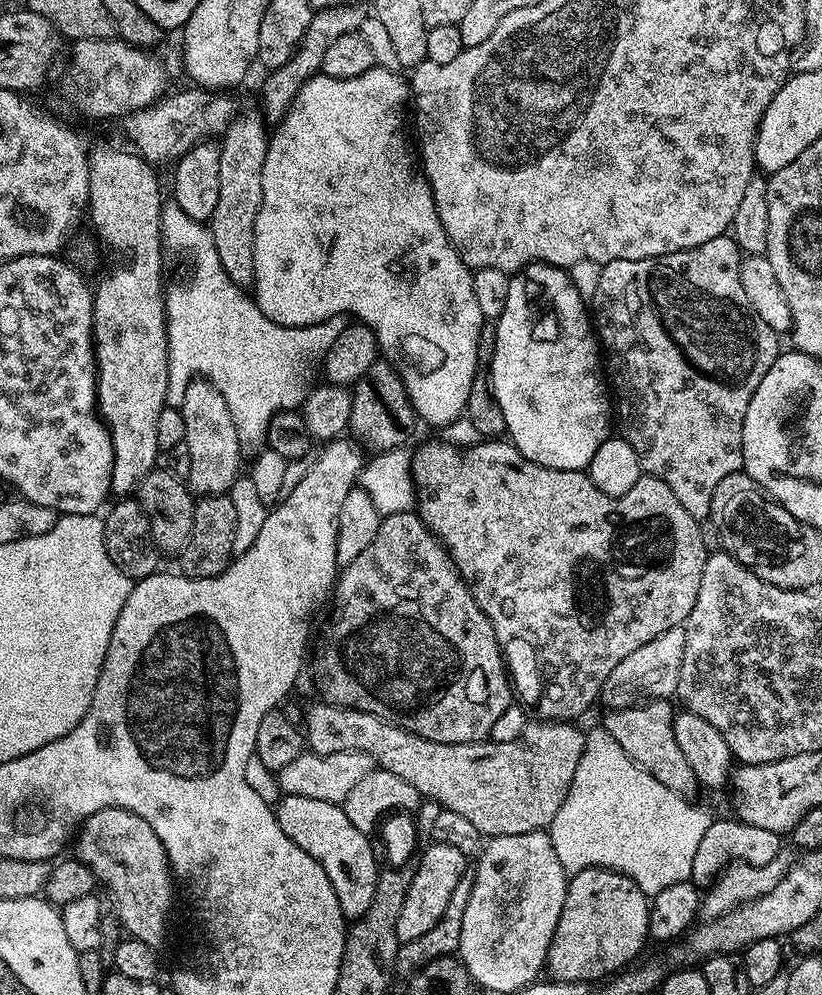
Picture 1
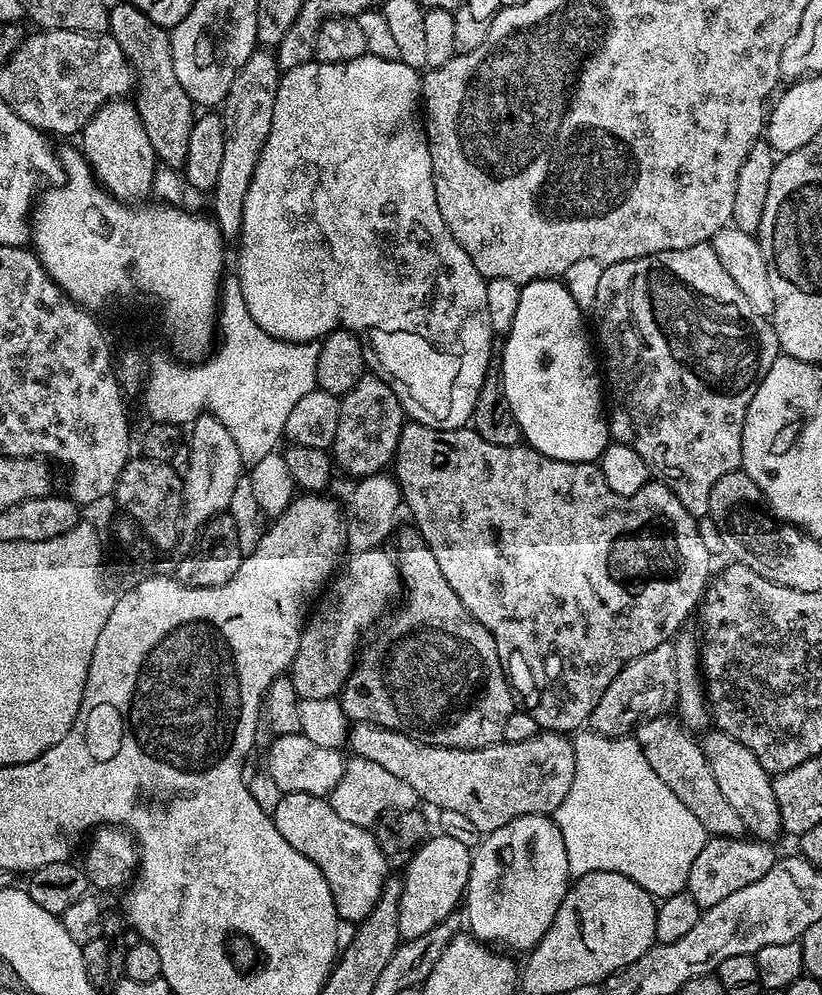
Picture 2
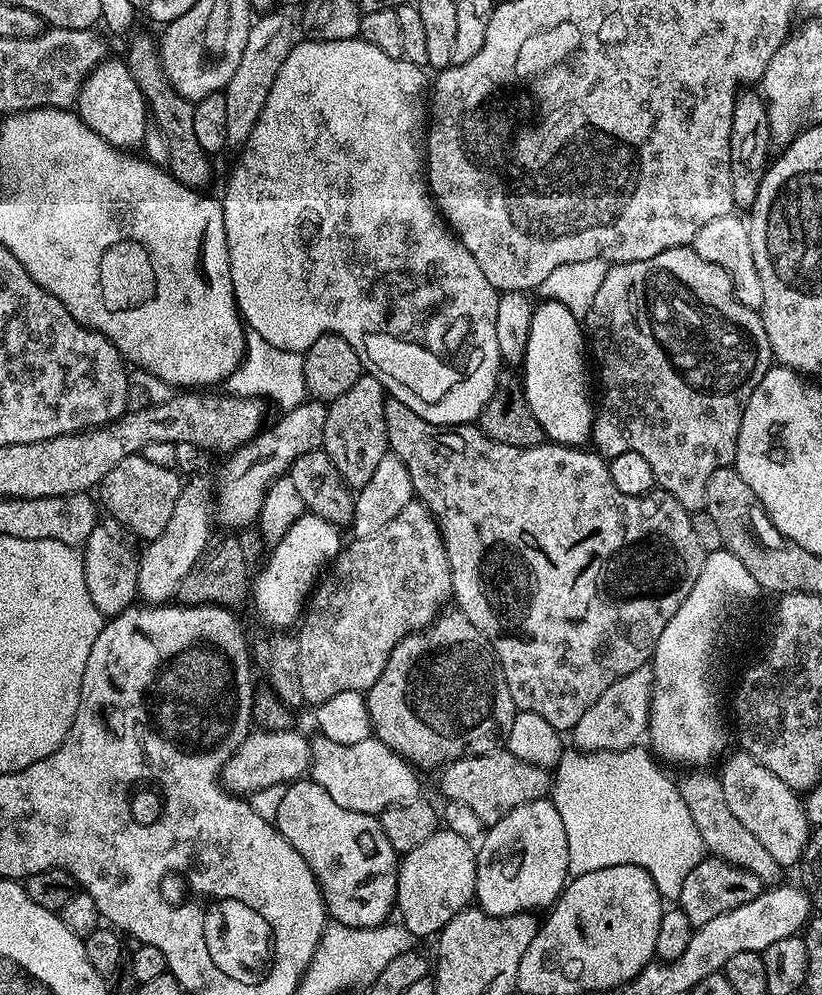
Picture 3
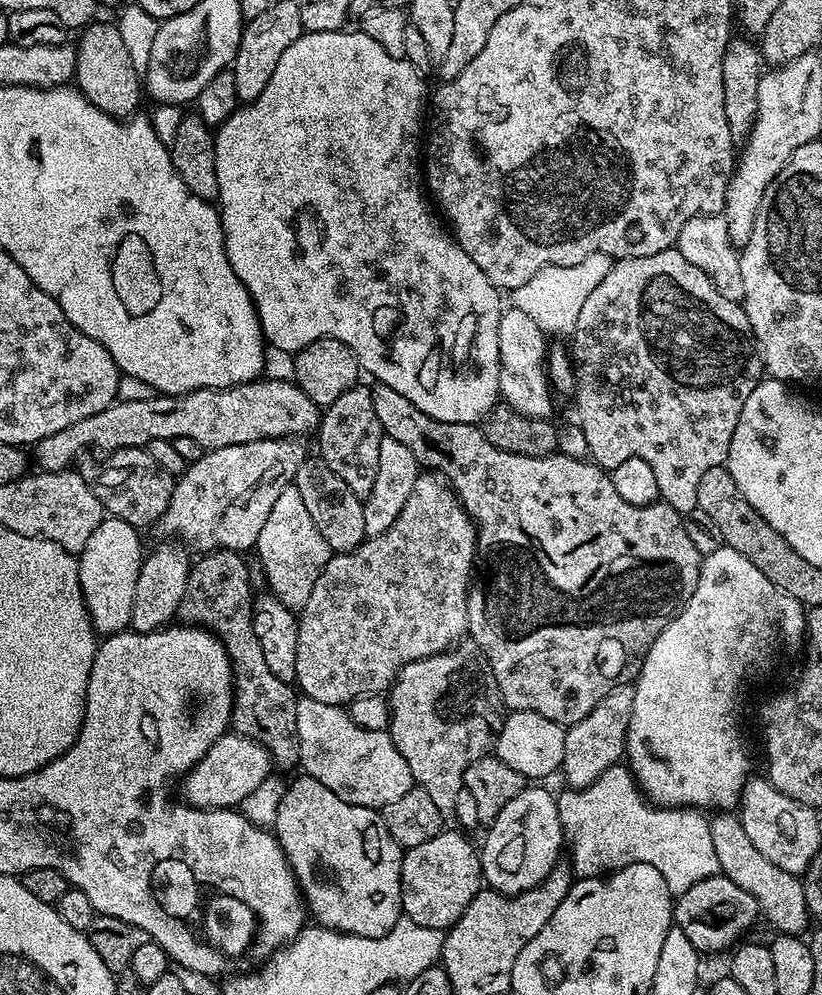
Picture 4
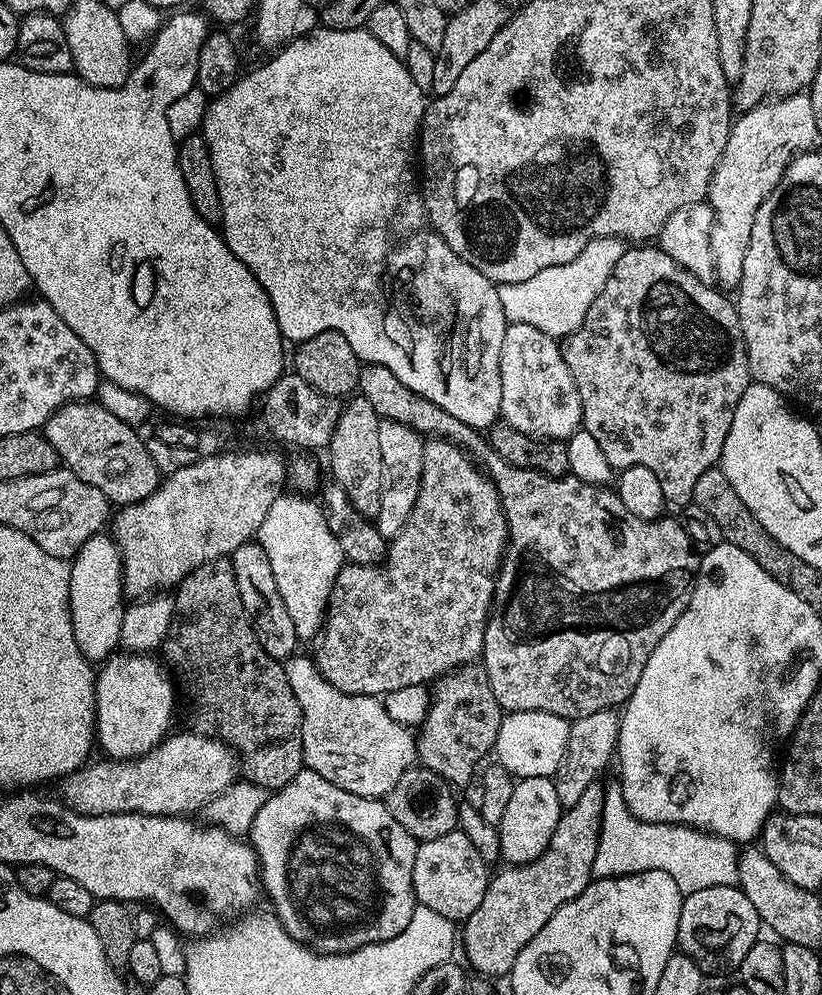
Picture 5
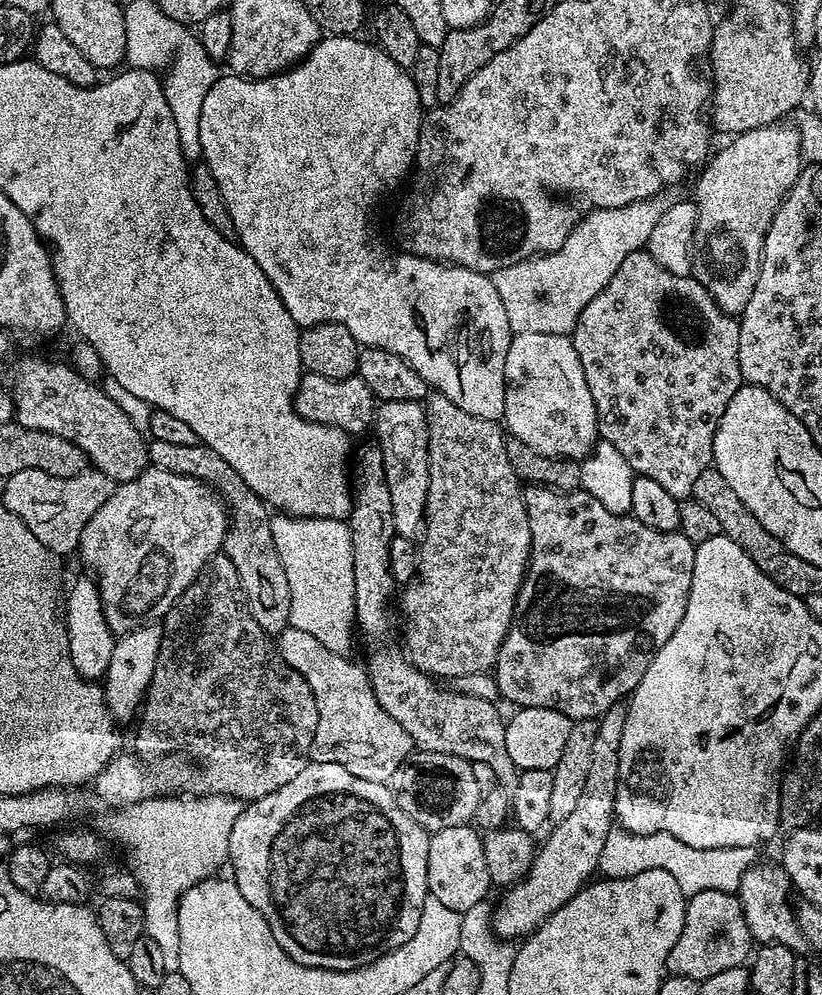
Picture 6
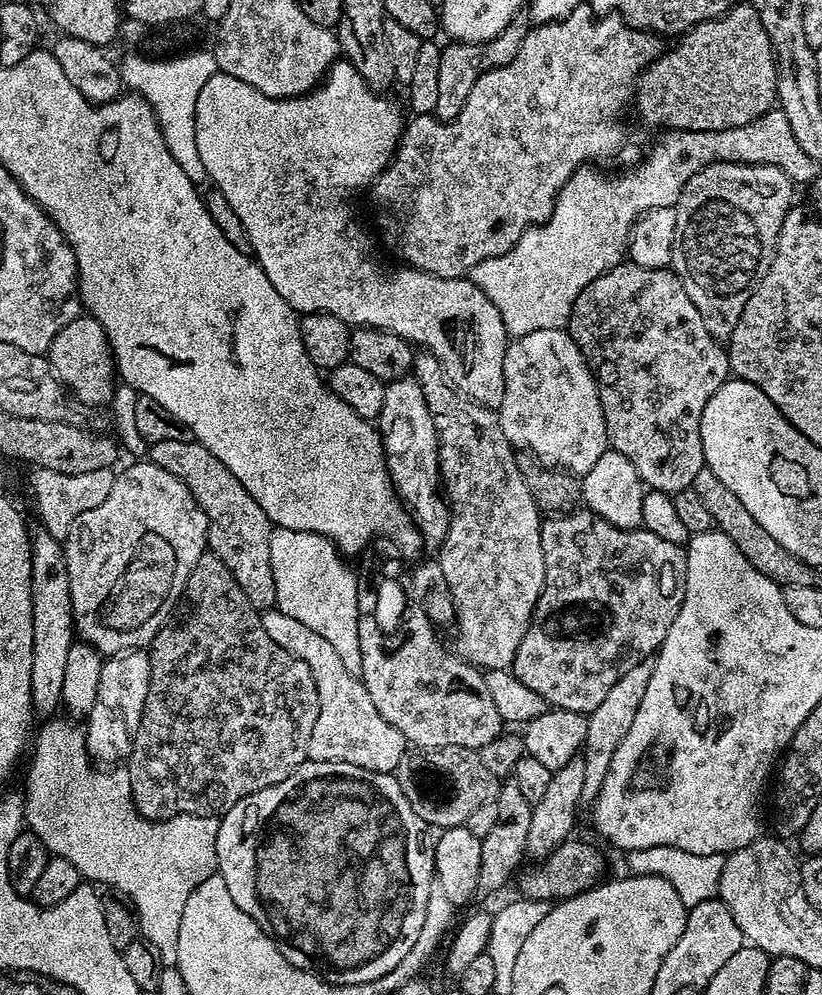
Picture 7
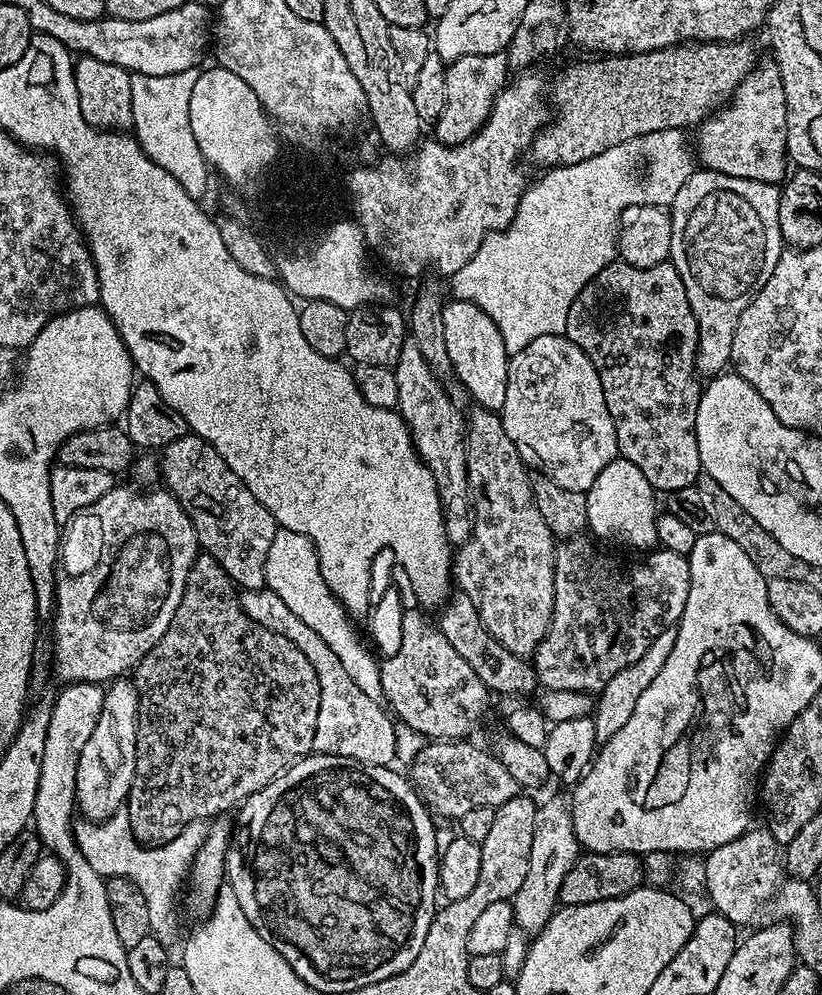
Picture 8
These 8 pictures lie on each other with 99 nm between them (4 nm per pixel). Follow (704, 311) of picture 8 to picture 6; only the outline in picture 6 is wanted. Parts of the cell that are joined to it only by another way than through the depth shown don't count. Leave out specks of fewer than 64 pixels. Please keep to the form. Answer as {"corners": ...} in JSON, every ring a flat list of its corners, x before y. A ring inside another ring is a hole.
{"corners":[[777,122,767,124,765,128,733,135,729,139,732,141,703,165,704,173,696,184,696,232,692,235,691,275,707,290,717,306,729,314,743,312,746,302,750,302,750,294,754,292,756,278,760,273,760,251,764,245,764,234,776,207,784,201,784,196,800,176,800,138,795,127,787,128,786,125,787,123]]}

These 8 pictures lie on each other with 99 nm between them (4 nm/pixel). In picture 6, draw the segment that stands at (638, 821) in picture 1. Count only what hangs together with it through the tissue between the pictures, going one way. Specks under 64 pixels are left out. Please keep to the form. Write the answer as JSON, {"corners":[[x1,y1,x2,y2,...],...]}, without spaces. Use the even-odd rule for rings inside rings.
{"corners":[[614,826,610,834,606,834,606,843,602,845,602,858,598,869,601,877,609,880,625,880,634,874,642,874,646,870,666,870,666,874,678,882,678,890,682,890,685,898,694,894,702,894,702,890,722,890,733,894,739,893,742,874,757,863,756,848,746,846,726,846,714,850,698,850,698,846,686,846,686,842,678,842,670,834,634,834,625,828]]}

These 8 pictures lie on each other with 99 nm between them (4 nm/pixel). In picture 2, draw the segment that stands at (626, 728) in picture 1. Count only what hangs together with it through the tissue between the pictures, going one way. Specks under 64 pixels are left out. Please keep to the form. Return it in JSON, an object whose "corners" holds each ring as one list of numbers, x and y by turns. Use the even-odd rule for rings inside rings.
{"corners":[[665,714,655,716,649,720,644,720,634,730,636,745,642,750,646,762,654,769,654,774,674,790,674,794,702,822,702,826,708,831,709,836,738,836,743,837,746,829,742,818,738,818,738,813,730,802,718,790,718,782,714,782,714,774,710,774,709,763,704,757,703,747,696,744,688,736,681,721,675,715],[673,716,673,717,672,717]]}

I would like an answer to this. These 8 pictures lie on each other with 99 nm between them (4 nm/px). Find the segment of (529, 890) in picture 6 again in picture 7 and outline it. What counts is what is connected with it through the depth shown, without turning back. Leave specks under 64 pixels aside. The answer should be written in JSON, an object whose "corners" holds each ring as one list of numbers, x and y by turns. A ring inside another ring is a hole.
{"corners":[[649,658,638,662,638,666,634,666,631,670,626,670,626,674,622,674,622,678,618,678,618,682,610,686,610,691,607,692,606,698,602,698,602,703,587,713,586,742,582,749,584,771,581,805,591,806,598,798,602,782,606,782,606,774,610,774,610,762,614,762,614,750,622,746,622,738,626,738,631,724,634,723,638,706,642,706,642,698,646,694,646,685,650,683,650,674,654,674,655,665,655,659]]}

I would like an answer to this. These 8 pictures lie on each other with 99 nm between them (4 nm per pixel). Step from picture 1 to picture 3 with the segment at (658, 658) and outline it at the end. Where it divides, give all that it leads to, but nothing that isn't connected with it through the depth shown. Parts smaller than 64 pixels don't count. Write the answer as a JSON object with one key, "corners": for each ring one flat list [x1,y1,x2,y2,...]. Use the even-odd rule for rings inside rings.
{"corners":[[645,666,638,670,630,670,618,682,614,682,578,718,578,722,570,730,571,743,581,752,617,752,618,750,630,750,637,747,647,737,648,719,652,709,652,669]]}

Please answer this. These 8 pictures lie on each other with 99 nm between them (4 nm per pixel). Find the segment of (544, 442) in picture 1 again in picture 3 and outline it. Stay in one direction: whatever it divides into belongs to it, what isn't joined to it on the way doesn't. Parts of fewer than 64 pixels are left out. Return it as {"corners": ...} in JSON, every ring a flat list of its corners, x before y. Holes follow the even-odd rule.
{"corners":[[544,300,537,303,532,309,530,334,526,338,522,387,530,414,538,420,545,437,553,444,584,446,591,441,594,396,588,393,588,368,590,372,581,317,570,314,560,302]]}

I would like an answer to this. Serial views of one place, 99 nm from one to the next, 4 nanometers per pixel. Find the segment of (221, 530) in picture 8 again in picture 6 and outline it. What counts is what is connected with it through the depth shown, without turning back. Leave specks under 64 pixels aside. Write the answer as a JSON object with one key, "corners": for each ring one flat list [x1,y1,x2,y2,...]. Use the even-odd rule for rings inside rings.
{"corners":[[149,439,146,444,148,463,153,468,170,470,170,474,189,476,200,480,219,496,227,513,228,529,224,532,223,555,234,562,240,585,248,603,250,614,258,626,269,636,276,638,282,629,289,627,290,590,286,586,286,572,276,553,274,538,270,534,272,516,270,509,232,467,213,448,199,443,194,446,177,446,170,442]]}

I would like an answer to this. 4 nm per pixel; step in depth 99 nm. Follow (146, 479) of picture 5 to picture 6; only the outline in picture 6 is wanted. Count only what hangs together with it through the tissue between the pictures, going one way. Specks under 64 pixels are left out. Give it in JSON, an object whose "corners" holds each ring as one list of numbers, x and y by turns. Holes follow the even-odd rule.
{"corners":[[24,356,8,372,7,387,12,397,12,411,15,423,42,430,46,434,58,434,66,442,74,442,78,450,86,454,89,465,95,471,106,474,113,482,133,480,149,467,145,437,136,429,134,422,126,418,124,411,104,393,99,383,82,378,71,363,55,364,52,360,39,360,36,356]]}

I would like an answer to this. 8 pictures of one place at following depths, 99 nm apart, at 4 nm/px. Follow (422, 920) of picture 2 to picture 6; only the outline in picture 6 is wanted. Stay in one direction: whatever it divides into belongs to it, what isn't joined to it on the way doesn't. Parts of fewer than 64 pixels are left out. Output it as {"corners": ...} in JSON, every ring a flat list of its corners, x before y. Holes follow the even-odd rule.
{"corners":[[471,823,431,833,426,854,428,895,438,898,442,906,461,914,478,902,489,899,488,888,493,887,493,882,490,874,486,874,486,854,482,851,483,845,483,835]]}

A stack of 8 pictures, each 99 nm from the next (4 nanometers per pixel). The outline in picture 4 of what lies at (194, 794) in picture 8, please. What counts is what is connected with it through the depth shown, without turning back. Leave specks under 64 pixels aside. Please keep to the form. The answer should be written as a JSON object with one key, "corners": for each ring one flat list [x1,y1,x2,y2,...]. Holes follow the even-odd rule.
{"corners":[[222,550,221,552,205,552,200,560,191,565,188,570,186,582,186,594,182,594,180,611,181,621,197,628,206,628,224,643,224,648,232,660,232,723,231,727,237,733,254,742,258,742,271,754,275,767,296,768,300,762,300,739,298,738,298,718,296,717,296,701,298,692,289,681,277,678,266,666,266,657,262,654,262,645,254,634,254,622,252,621,252,580,248,577,248,564,245,557,239,552]]}

